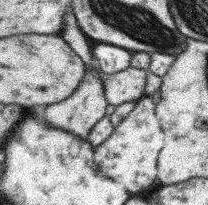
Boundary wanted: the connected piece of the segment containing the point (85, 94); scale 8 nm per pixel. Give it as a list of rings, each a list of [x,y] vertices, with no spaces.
[[[96,63],[87,71],[85,66],[85,75],[78,83],[78,86],[70,96],[64,98],[60,102],[46,105],[44,112],[44,122],[53,127],[71,132],[86,141],[90,128],[104,116],[104,108],[108,106],[107,100],[103,94],[103,84],[101,81],[101,73],[96,67]]]

